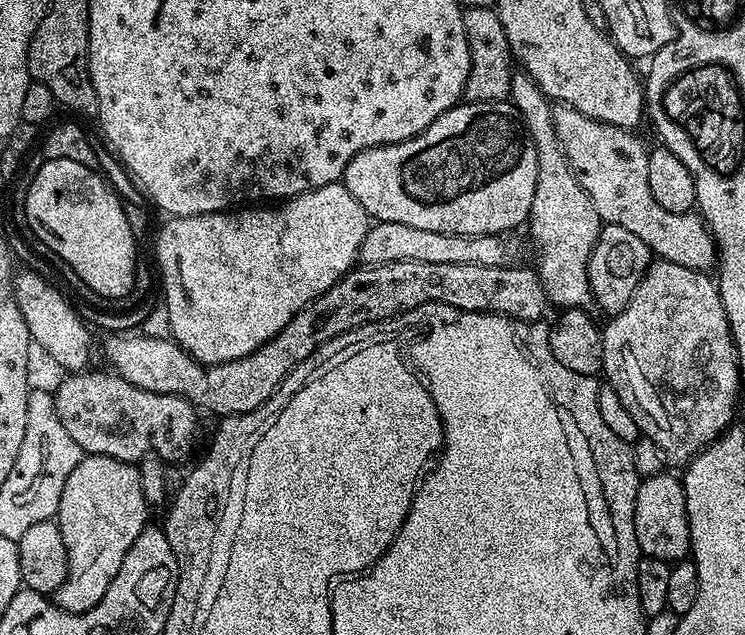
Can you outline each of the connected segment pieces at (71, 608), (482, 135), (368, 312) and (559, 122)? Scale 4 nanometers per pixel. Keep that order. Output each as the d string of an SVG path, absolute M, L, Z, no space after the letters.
M85 455L70 472L62 490L58 523L68 551L68 577L54 593L54 603L64 612L88 612L106 594L130 546L149 523L150 505L142 494L140 470L109 456Z
M461 102L455 108L446 110L426 130L422 130L414 138L403 140L397 144L383 144L377 148L362 150L352 159L350 166L346 166L342 181L346 190L358 198L358 202L367 210L369 217L376 222L402 222L406 226L419 226L422 230L438 230L442 234L508 234L511 228L516 228L527 221L530 206L534 202L534 188L538 182L538 150L536 143L524 128L524 122L515 108L504 104L470 104Z
M394 262L393 264L374 264L360 266L338 280L326 294L322 294L308 305L282 328L274 338L267 340L258 350L246 354L246 358L238 358L234 362L209 364L207 366L191 356L181 344L175 340L162 340L143 334L112 334L104 344L104 356L109 360L111 371L126 382L138 386L142 390L150 390L154 394L174 394L186 398L197 409L213 412L216 418L238 416L242 412L252 412L262 406L278 390L278 386L294 371L299 364L306 362L310 354L334 338L363 324L379 325L379 320L388 320L391 316L400 316L403 312L415 313L425 306L447 306L466 310L467 312L492 312L495 316L508 316L511 320L536 322L541 319L550 301L542 286L540 276L535 267L512 268L513 266L454 266L450 262Z
M567 106L553 107L552 117L558 134L558 142L570 162L570 166L576 171L578 182L582 190L594 202L594 210L598 210L601 221L604 224L623 226L630 230L648 248L653 257L678 262L678 266L690 266L690 270L708 272L715 269L718 264L718 249L716 239L712 237L712 231L704 223L703 216L695 211L671 212L658 206L654 194L650 194L650 170L648 169L649 149L644 148L642 141L629 129L615 128L609 124L603 124L600 120L591 120L586 114Z

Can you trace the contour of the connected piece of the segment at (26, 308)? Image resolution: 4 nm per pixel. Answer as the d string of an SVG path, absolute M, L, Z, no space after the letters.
M17 271L14 276L14 295L37 349L40 347L58 367L65 368L63 371L68 374L85 371L91 365L88 363L92 360L93 333L89 325L80 319L71 302L58 290L54 290L50 282L33 272Z

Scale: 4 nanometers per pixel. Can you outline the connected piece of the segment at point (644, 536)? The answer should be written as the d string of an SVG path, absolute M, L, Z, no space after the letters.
M654 474L641 479L635 496L634 528L641 555L647 559L672 564L689 555L691 544L685 490L683 481L677 475Z

